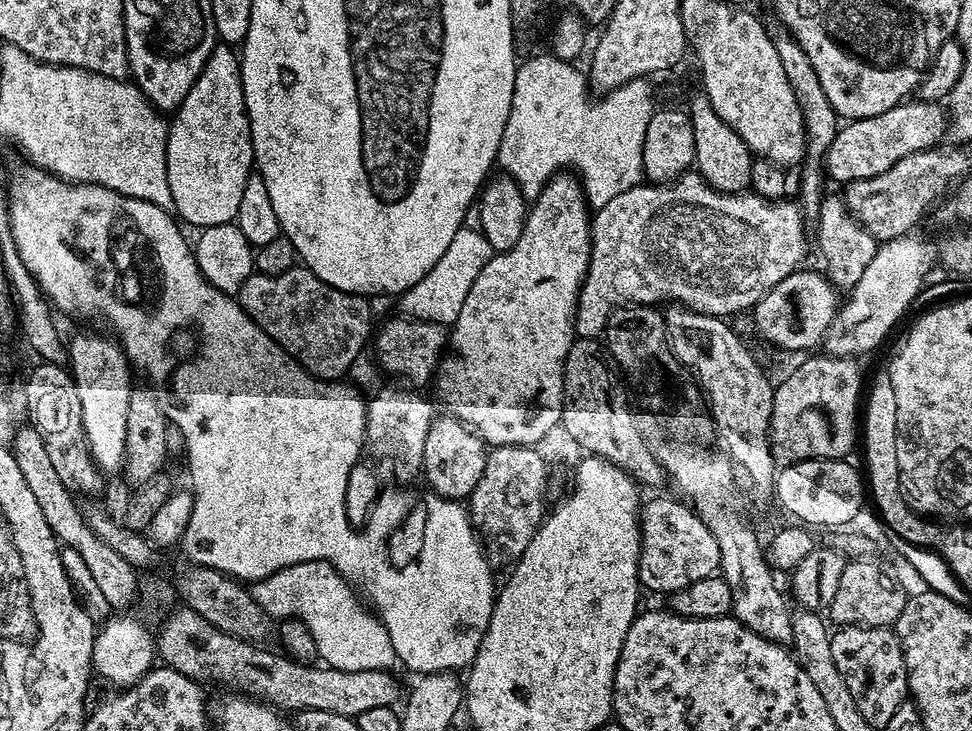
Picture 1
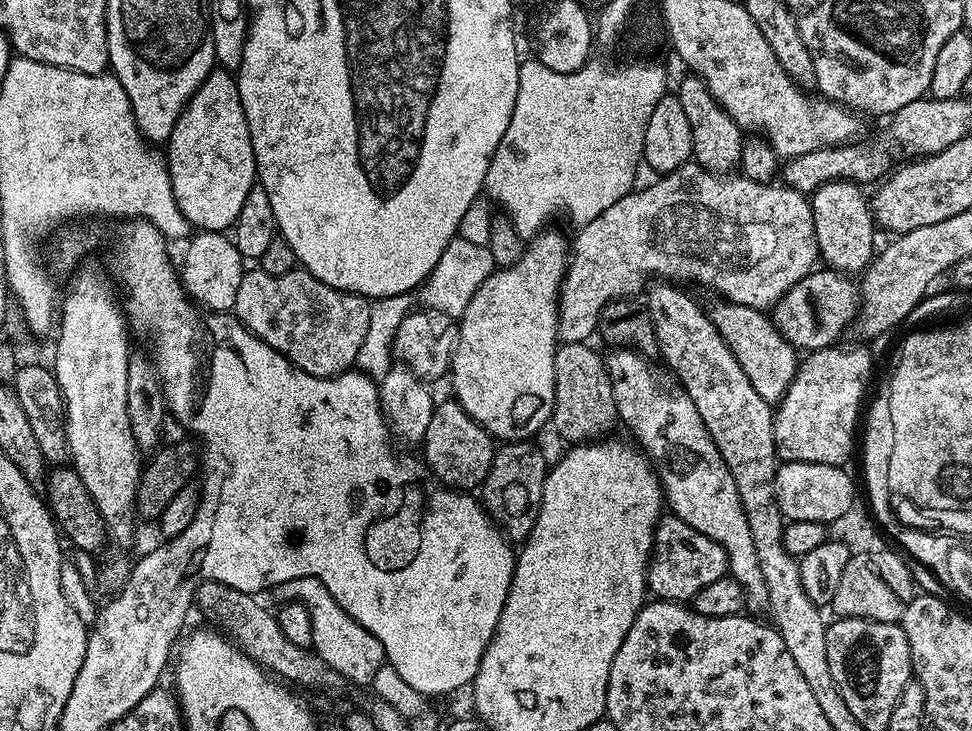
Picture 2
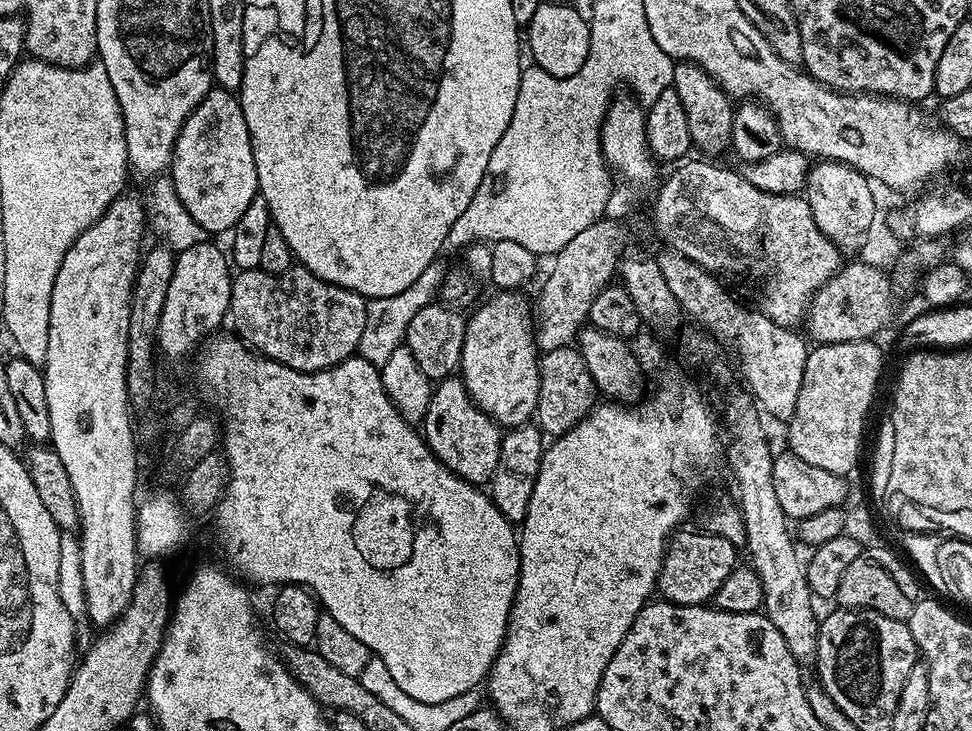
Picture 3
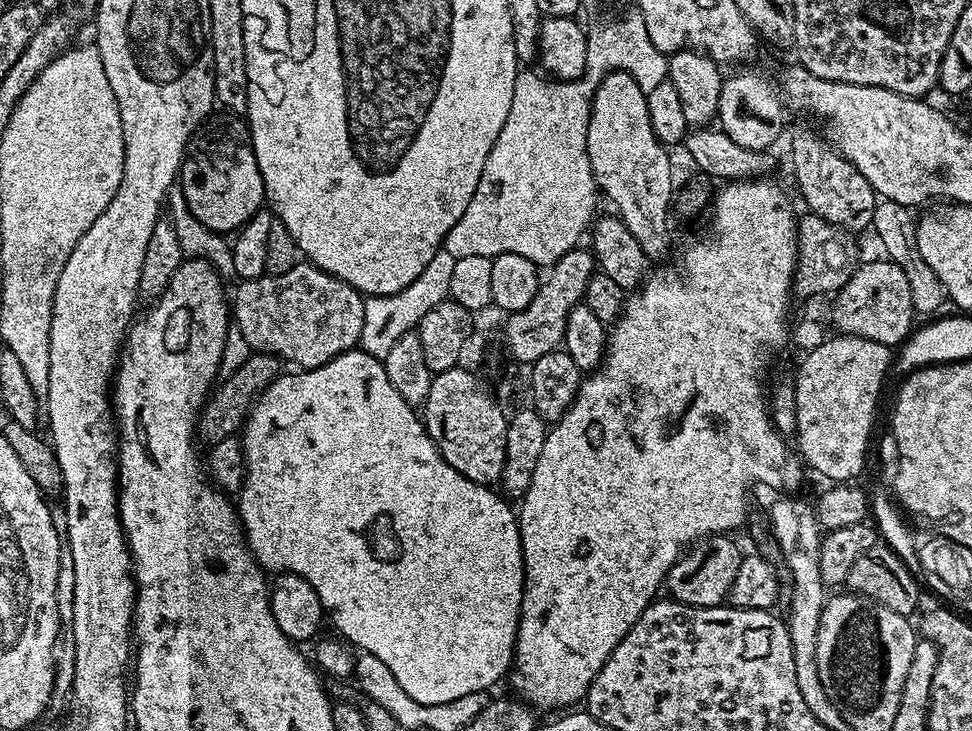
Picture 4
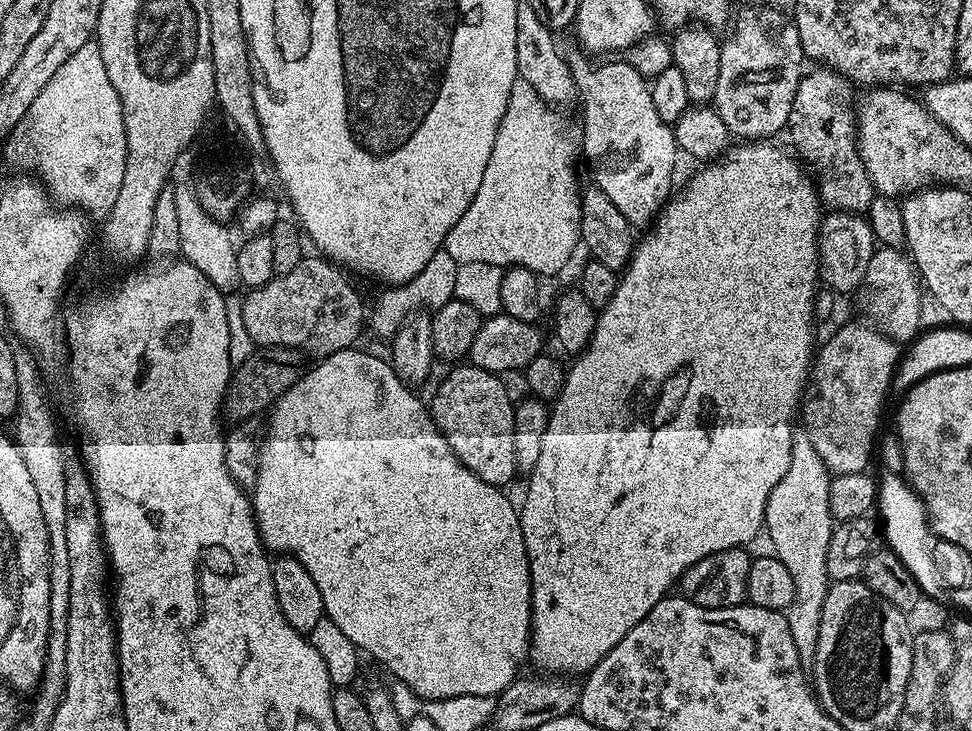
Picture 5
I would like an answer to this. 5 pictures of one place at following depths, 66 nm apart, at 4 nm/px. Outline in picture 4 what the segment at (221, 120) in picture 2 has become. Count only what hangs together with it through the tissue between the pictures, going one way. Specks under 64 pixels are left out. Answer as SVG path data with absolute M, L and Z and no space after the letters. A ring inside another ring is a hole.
M234 126L207 148L193 149L181 165L180 191L189 210L204 226L221 234L237 231L263 207L266 198L257 159L245 138L245 127Z

